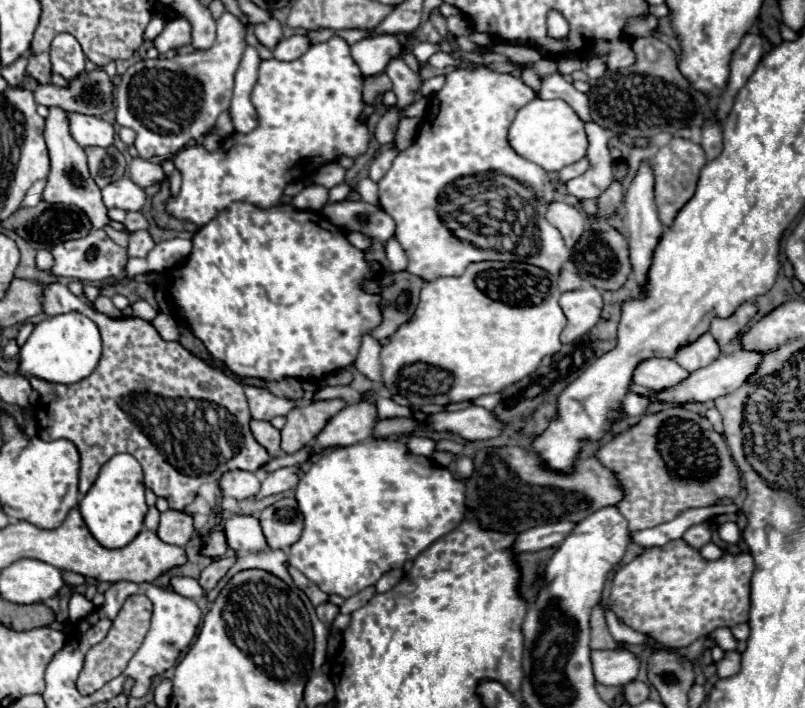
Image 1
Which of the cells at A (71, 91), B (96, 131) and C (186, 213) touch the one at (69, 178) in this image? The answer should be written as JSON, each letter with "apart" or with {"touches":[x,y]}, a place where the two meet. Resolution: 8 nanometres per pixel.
{"A":{"touches":[60,108]},"B":{"touches":[71,134]},"C":"apart"}

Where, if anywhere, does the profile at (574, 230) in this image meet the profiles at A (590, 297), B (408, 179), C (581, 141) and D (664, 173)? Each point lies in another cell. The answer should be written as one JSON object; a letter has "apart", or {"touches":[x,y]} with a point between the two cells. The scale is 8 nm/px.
{"A":"apart","B":{"touches":[559,233]},"C":"apart","D":"apart"}

